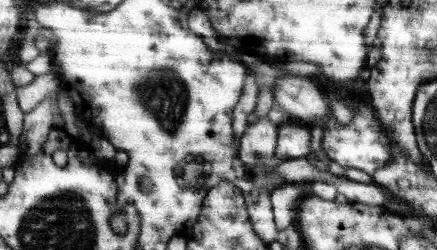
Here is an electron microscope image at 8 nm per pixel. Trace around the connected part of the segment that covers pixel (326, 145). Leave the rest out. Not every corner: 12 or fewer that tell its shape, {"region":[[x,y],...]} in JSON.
{"region":[[354,104],[342,126],[323,125],[322,146],[337,165],[371,176],[392,156],[372,109]]}

